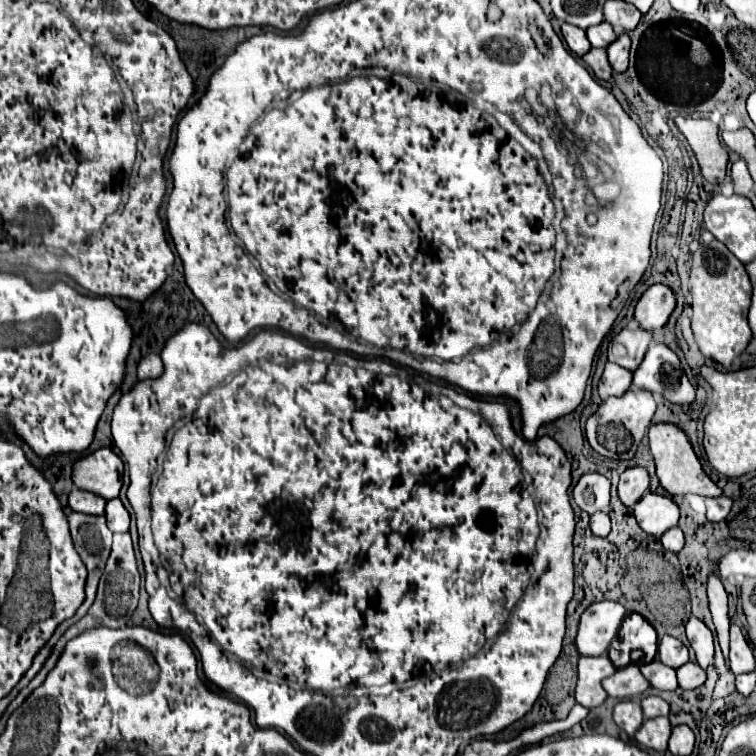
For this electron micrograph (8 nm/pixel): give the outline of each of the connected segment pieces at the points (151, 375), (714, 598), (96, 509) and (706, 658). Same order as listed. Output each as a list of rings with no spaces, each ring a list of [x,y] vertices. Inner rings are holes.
[[[150,353],[138,363],[138,379],[156,379],[164,373],[164,365],[160,355]]]
[[[710,573],[706,591],[708,591],[708,603],[710,603],[710,613],[712,613],[712,621],[714,621],[714,627],[716,627],[716,635],[718,635],[722,653],[724,653],[724,651],[728,651],[730,617],[728,617],[728,595],[722,587],[718,573]]]
[[[72,489],[68,495],[68,505],[72,507],[72,511],[78,513],[86,513],[86,515],[104,515],[104,507],[106,507],[106,499],[88,493],[88,491],[80,491],[80,489]]]
[[[690,617],[686,623],[686,637],[690,641],[690,647],[696,653],[696,663],[706,669],[714,657],[714,641],[712,631],[696,617]]]

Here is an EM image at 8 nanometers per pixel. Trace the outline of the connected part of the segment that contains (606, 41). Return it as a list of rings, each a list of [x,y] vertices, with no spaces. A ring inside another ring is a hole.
[[[602,21],[596,27],[590,27],[586,33],[588,33],[588,41],[592,43],[592,47],[606,49],[606,45],[610,45],[612,41],[616,41],[616,33],[614,33],[612,25],[606,23],[606,21]]]

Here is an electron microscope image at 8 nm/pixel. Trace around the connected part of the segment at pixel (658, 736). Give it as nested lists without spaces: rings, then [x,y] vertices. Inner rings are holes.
[[[654,717],[654,719],[646,719],[640,725],[640,729],[636,731],[634,739],[636,739],[638,745],[642,745],[646,749],[666,751],[670,731],[672,731],[672,725],[670,725],[668,717]]]

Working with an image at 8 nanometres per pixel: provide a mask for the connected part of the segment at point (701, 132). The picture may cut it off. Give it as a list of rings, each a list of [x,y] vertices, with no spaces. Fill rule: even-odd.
[[[676,117],[674,119],[682,135],[688,139],[702,175],[710,183],[720,183],[726,177],[728,151],[722,147],[718,139],[718,125],[710,119],[692,119],[692,117]]]

